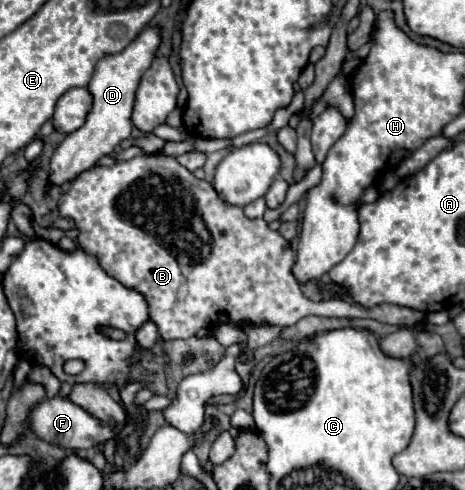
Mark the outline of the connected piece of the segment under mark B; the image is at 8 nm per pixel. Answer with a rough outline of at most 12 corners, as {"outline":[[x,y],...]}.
{"outline":[[174,158],[82,172],[78,244],[142,292],[162,340],[308,314],[296,252]]}

